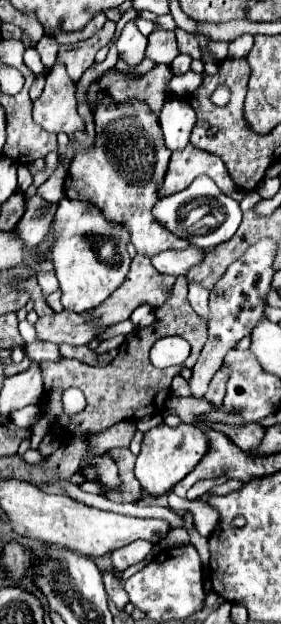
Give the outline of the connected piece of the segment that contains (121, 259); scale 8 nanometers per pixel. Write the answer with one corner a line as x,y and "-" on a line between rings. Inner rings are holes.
62,198
58,202
58,210
54,216
54,226
50,226
46,238
50,240
50,254
54,260
54,269
59,281
62,306
72,312
84,312
102,304
112,290
116,290
126,274
130,264
126,264
126,246
130,242
130,232
124,224
108,220
100,208
90,202
78,202
70,198
-
112,238
118,242
118,264
102,260
98,254
98,240

